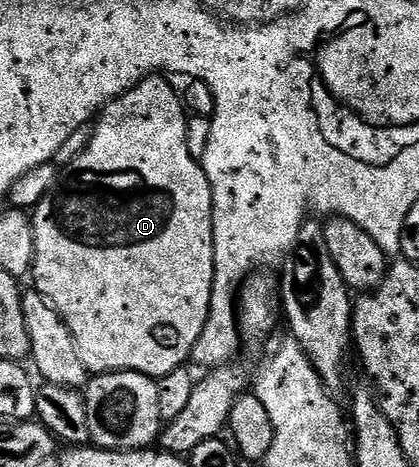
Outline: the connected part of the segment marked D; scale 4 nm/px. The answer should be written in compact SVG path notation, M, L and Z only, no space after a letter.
M162 75L145 77L124 95L110 101L93 122L91 141L82 154L58 174L58 181L40 199L32 211L34 222L34 277L33 288L44 294L50 306L60 315L76 343L76 355L84 363L87 374L143 373L146 377L159 378L168 371L183 368L191 360L196 343L204 331L204 323L210 314L212 283L214 282L214 240L212 239L212 187L208 175L202 169L199 158L188 151L188 114L182 104L179 90L173 89Z

